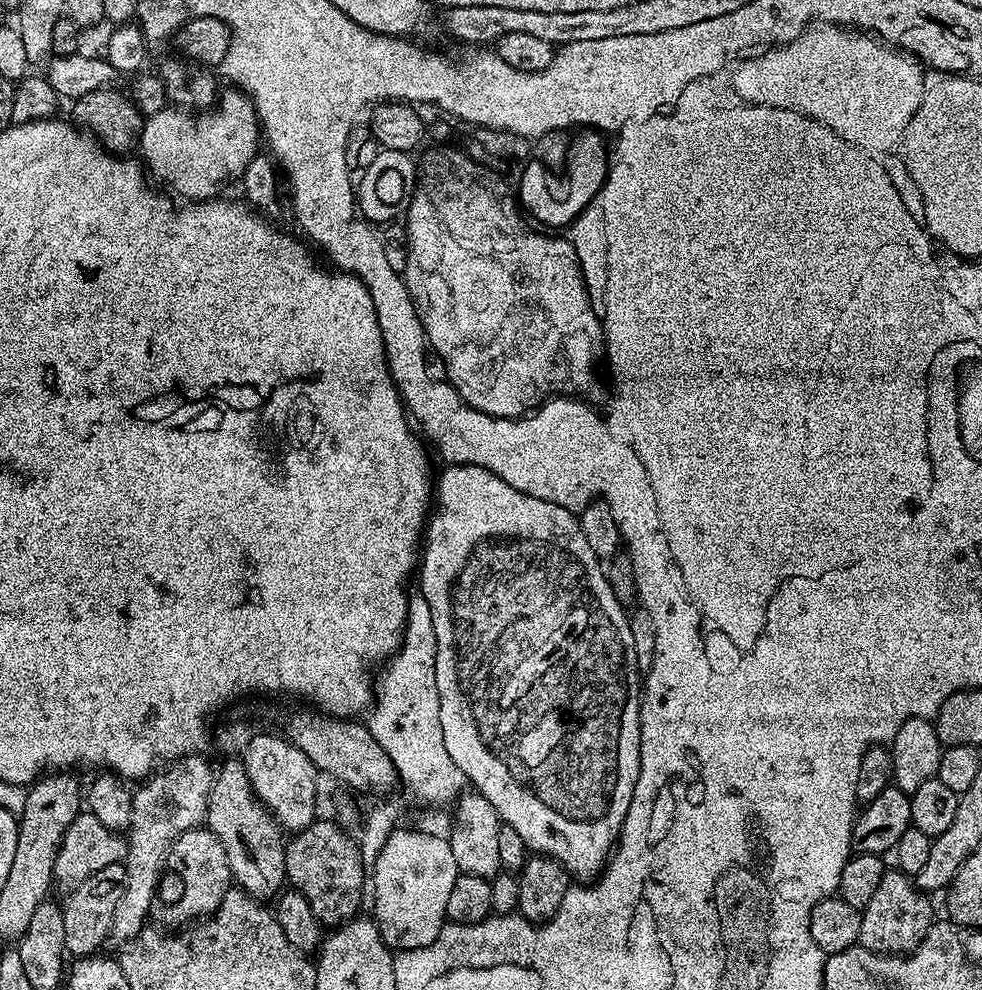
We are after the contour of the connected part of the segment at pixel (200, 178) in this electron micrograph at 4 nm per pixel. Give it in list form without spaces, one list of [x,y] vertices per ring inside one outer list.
[[[238,88],[221,91],[213,110],[205,114],[185,114],[178,106],[167,106],[149,116],[140,132],[139,152],[149,175],[168,184],[188,202],[199,202],[215,197],[222,184],[241,179],[253,158],[259,153],[258,140],[262,138],[262,126],[256,107],[248,94]]]

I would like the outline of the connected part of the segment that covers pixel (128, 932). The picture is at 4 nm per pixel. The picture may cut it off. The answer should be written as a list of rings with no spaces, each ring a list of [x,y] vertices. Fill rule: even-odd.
[[[189,754],[165,763],[133,791],[130,826],[126,829],[128,857],[122,861],[126,870],[126,890],[114,912],[113,941],[130,941],[146,927],[144,919],[152,908],[156,887],[161,887],[169,850],[186,830],[201,827],[208,819],[213,779],[214,768],[200,754]]]

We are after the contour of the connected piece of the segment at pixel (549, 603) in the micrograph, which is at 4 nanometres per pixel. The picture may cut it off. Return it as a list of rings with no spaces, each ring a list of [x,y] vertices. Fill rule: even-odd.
[[[453,464],[445,469],[440,480],[438,476],[435,481],[434,507],[422,537],[418,592],[426,598],[426,602],[430,602],[430,614],[434,614],[434,638],[438,642],[436,685],[447,753],[462,770],[467,783],[484,796],[490,806],[494,806],[501,821],[514,826],[522,842],[526,842],[529,853],[554,858],[575,879],[576,876],[580,879],[577,881],[591,881],[604,871],[616,841],[620,839],[640,769],[642,673],[634,654],[629,613],[614,596],[601,557],[596,556],[580,529],[579,519],[568,507],[546,502],[541,496],[526,494],[482,466]]]

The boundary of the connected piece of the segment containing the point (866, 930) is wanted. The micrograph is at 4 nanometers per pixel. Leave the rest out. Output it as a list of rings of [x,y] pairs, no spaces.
[[[899,870],[885,871],[882,882],[878,882],[878,890],[874,890],[870,902],[866,902],[861,911],[859,947],[885,954],[912,952],[934,923],[932,904],[928,900],[931,900],[929,893],[920,891],[913,877]]]

